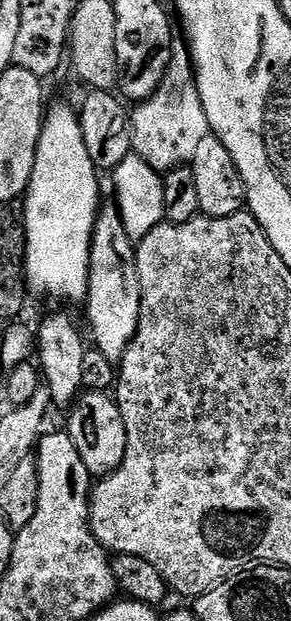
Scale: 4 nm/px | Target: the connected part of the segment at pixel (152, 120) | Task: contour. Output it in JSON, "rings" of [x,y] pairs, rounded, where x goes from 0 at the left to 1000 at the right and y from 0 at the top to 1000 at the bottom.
{"rings":[[[595,69],[591,92],[567,110],[553,135],[509,161],[471,166],[450,176],[447,192],[454,245],[488,254],[502,267],[560,280],[656,261],[694,222],[722,217],[722,208],[674,143],[674,118],[660,113],[660,93],[643,69]]]}

